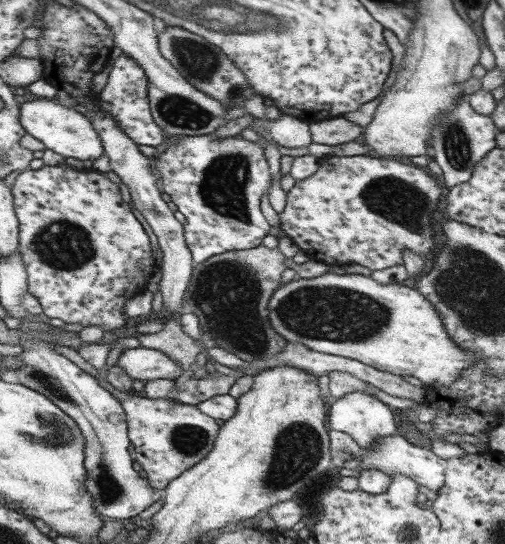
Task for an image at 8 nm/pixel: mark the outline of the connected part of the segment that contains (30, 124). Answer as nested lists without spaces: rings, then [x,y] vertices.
[[[29,98],[22,105],[21,119],[28,133],[37,136],[49,150],[65,158],[94,161],[106,155],[105,143],[93,120],[73,106],[63,105],[57,99]]]

